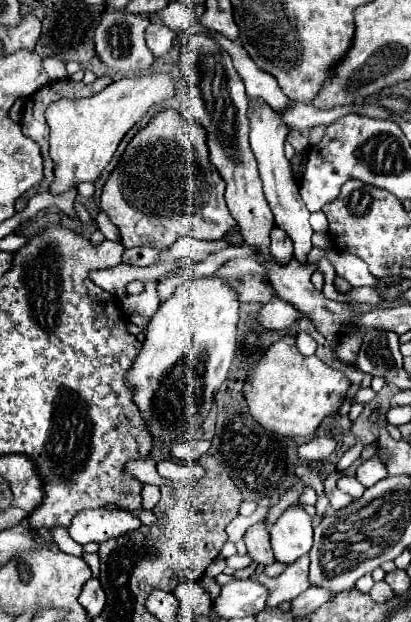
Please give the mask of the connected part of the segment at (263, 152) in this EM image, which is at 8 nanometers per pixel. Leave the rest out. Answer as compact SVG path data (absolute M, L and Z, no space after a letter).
M265 102L249 104L249 122L251 122L249 142L251 142L253 154L259 162L259 174L261 174L261 180L263 180L267 202L269 202L271 212L275 216L275 226L279 226L281 230L287 232L289 238L293 238L293 258L301 264L307 264L307 256L313 248L311 246L313 228L309 224L309 210L305 208L305 202L299 196L299 184L293 180L289 160L283 154L283 142L285 142L285 136L289 132L289 126Z

